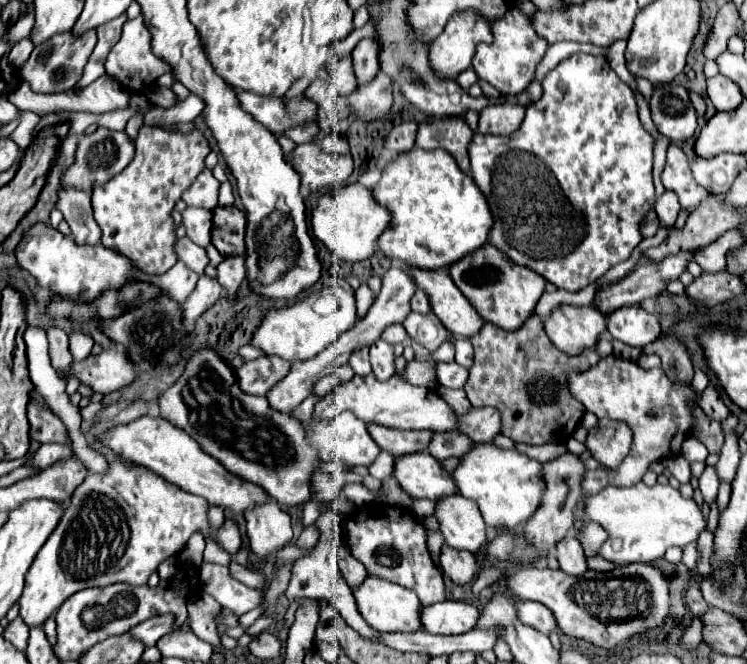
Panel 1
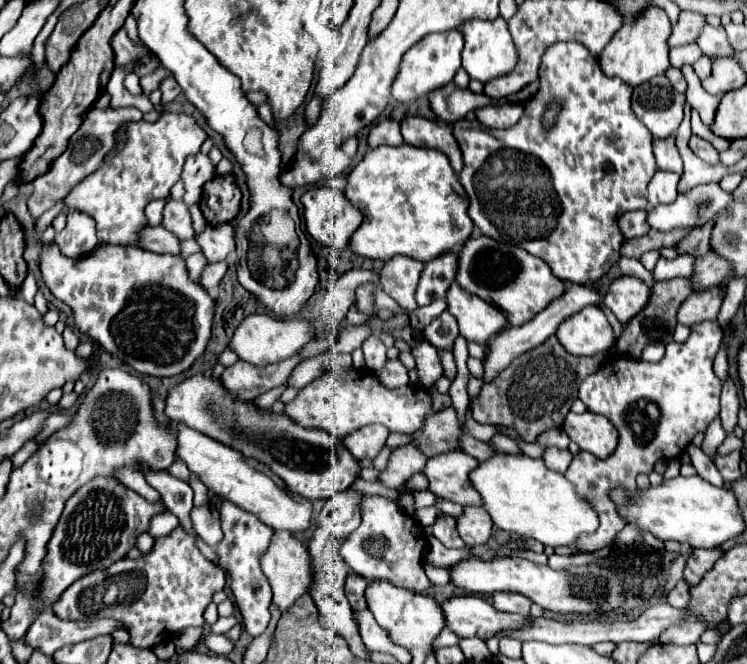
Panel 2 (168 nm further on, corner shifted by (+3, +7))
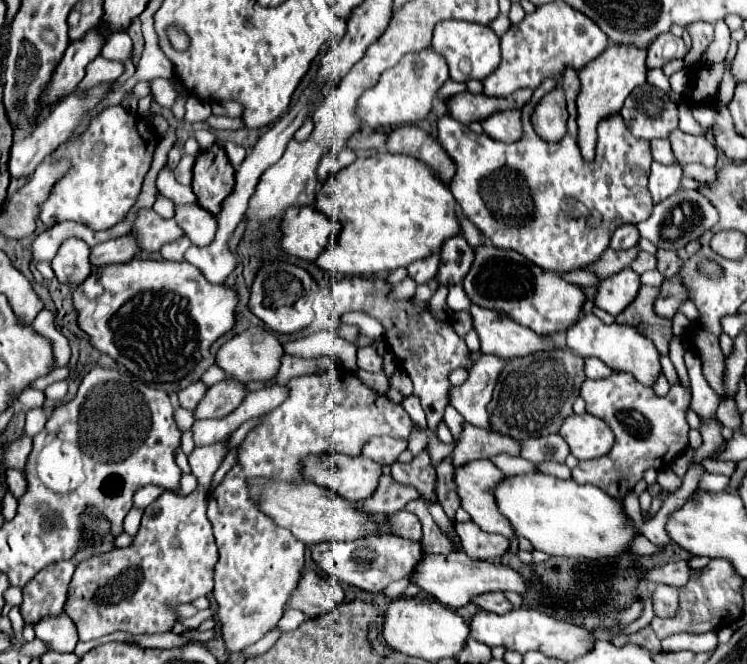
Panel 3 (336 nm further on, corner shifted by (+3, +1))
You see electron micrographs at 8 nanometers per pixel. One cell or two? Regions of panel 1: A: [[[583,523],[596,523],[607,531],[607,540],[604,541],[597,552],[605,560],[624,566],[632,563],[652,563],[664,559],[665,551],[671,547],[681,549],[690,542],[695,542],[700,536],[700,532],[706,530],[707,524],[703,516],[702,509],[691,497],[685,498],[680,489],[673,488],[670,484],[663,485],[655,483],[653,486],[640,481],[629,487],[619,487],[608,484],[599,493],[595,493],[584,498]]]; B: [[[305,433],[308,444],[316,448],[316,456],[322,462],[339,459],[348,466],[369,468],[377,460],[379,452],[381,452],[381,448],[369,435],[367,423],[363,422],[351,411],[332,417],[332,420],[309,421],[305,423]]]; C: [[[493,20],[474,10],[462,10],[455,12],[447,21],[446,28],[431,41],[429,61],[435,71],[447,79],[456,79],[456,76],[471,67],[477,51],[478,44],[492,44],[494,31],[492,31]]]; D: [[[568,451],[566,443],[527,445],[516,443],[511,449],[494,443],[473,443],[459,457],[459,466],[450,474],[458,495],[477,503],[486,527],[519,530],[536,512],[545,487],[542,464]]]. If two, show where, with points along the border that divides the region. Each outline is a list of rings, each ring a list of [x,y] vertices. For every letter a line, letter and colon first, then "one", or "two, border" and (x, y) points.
A: one
B: one
C: one
D: two, border (514, 447), (532, 457), (541, 465)

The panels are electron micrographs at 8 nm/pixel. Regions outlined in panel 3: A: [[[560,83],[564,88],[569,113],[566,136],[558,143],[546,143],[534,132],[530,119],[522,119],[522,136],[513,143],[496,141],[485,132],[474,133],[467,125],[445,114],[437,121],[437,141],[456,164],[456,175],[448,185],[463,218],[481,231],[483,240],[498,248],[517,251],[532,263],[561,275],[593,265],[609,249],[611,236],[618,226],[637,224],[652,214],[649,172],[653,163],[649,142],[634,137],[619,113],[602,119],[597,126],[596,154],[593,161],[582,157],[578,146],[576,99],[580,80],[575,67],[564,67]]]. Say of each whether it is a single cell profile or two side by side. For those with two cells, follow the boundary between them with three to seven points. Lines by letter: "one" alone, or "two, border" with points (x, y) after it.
A: one

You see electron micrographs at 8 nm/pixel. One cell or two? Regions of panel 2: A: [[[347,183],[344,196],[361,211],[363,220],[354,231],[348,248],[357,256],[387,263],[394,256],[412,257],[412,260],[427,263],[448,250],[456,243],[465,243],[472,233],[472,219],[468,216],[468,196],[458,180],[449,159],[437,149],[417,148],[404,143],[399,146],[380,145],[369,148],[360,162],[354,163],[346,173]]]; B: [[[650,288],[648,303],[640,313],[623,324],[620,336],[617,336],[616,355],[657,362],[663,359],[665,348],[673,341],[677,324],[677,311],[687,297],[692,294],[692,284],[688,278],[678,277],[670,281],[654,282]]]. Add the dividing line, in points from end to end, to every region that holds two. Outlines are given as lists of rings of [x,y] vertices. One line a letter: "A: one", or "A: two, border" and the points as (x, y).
A: one
B: two, border (665, 346), (661, 342), (652, 342), (642, 350), (640, 358)

